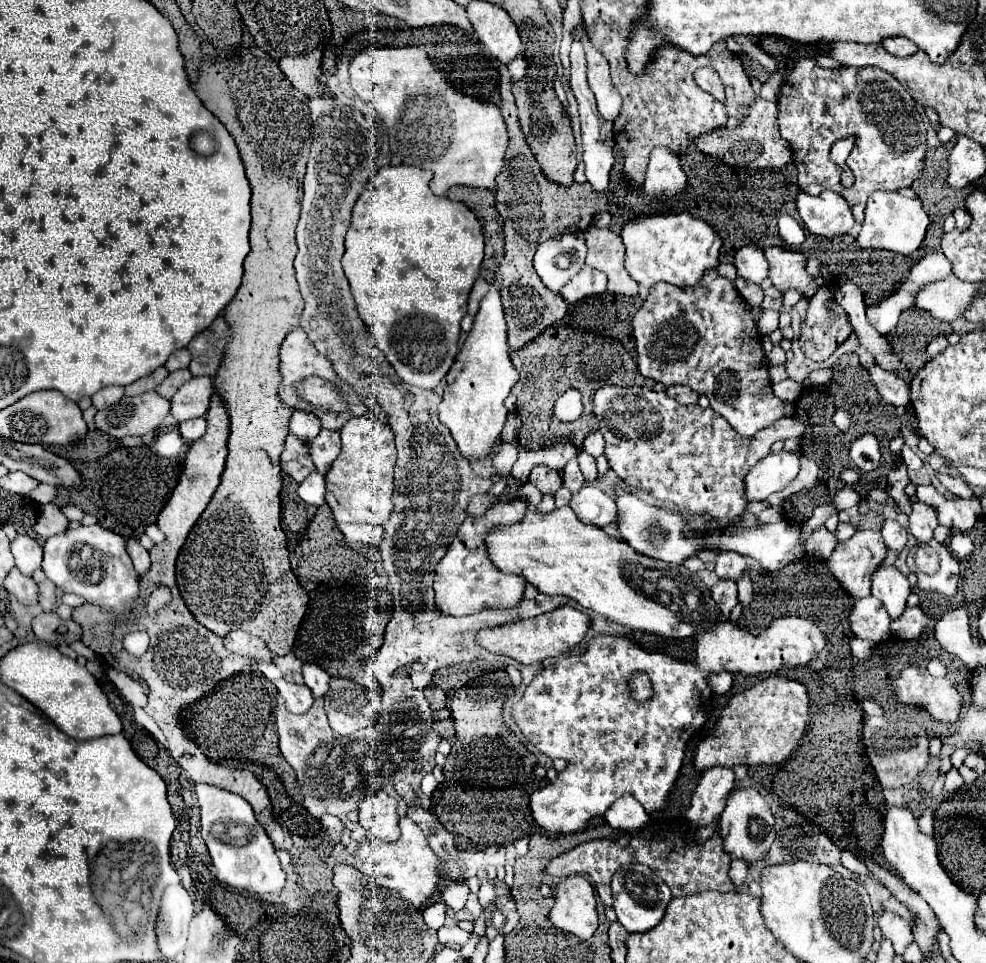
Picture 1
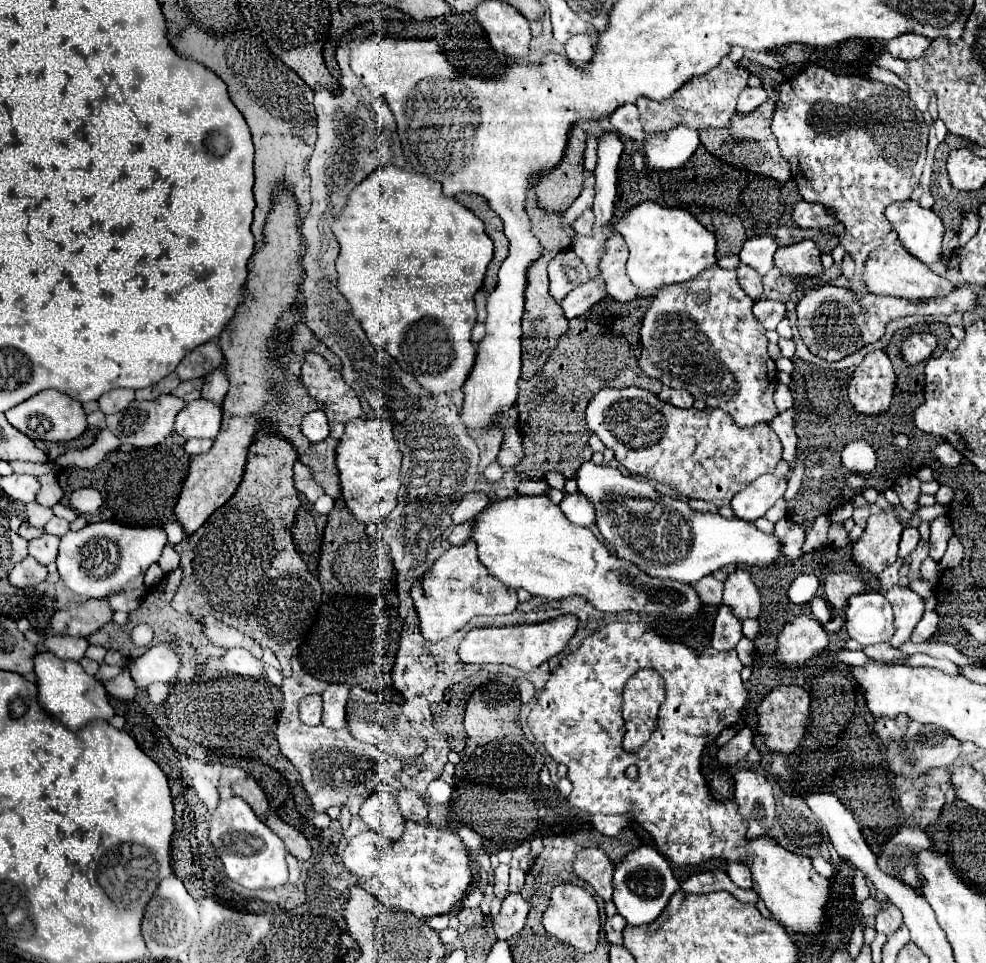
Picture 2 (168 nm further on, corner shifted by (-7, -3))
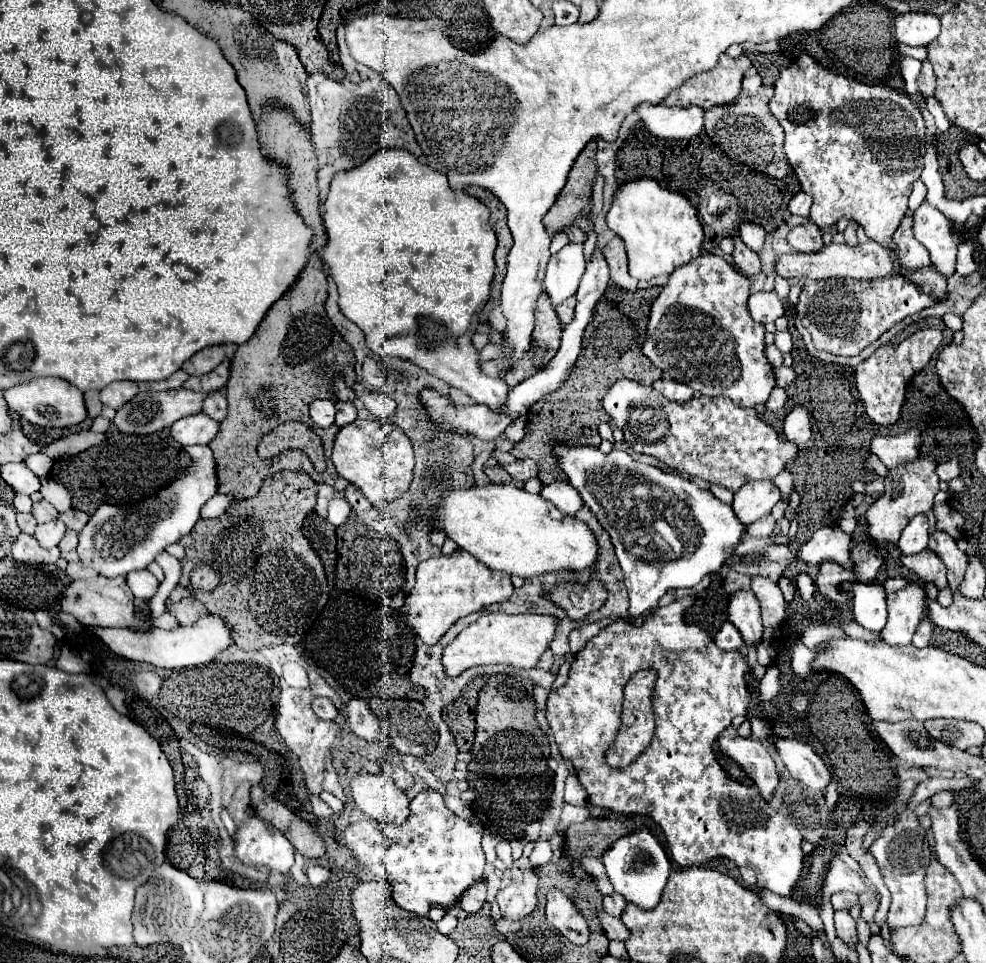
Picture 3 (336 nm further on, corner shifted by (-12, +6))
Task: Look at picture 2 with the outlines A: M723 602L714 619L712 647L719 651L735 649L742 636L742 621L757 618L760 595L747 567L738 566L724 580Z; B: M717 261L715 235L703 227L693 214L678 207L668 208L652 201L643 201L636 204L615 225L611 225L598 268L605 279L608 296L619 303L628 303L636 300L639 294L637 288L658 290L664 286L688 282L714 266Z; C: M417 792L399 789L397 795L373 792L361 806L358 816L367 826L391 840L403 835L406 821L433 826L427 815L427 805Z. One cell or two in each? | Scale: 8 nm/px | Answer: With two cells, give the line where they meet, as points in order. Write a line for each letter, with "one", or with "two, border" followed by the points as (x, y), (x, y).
A: two, border (722, 603), (726, 603), (742, 620)
B: two, border (611, 228), (615, 229), (626, 243), (628, 249), (625, 265), (626, 275), (637, 287)
C: two, border (396, 796), (395, 800), (400, 814), (406, 820)

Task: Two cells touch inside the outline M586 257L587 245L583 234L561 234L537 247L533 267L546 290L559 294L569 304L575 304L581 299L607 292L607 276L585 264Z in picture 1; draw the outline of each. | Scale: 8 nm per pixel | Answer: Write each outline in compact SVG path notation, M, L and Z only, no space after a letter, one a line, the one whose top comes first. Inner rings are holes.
M561 234L541 243L533 267L546 290L560 291L585 265L587 245L583 234Z
M587 264L582 266L560 291L560 296L569 304L575 304L590 296L607 292L607 276Z

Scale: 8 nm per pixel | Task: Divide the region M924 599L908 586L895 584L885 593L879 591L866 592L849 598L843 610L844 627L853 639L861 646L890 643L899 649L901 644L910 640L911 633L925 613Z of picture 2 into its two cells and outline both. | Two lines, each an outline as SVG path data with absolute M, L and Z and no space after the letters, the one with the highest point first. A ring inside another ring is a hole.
M895 584L885 590L884 597L891 603L894 612L894 633L890 644L899 649L910 640L911 633L925 613L924 599L908 586Z
M864 591L853 596L842 614L850 639L861 646L890 643L894 633L894 612L884 593Z

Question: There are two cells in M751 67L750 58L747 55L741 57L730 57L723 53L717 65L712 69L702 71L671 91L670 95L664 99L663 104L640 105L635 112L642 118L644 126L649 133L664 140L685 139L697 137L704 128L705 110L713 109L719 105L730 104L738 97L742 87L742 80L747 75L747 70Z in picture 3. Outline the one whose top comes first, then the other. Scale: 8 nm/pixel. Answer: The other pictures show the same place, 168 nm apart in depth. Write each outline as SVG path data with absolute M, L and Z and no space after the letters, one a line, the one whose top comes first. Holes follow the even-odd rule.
M723 53L718 60L717 65L712 69L702 71L678 87L675 91L671 91L670 95L664 99L663 104L670 107L681 107L694 105L701 107L703 110L713 109L719 105L730 104L736 97L738 97L742 87L742 80L747 75L747 70L751 67L750 58L747 55L741 57L730 57L730 55Z
M664 104L640 105L635 112L642 118L649 133L664 140L697 137L704 128L705 110L694 105L670 107Z

